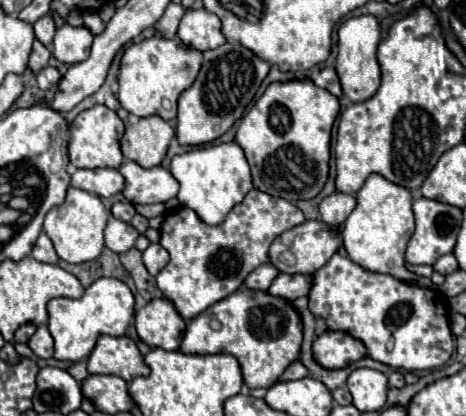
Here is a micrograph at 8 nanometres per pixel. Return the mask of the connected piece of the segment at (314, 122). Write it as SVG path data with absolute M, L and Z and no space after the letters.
M311 79L271 83L267 91L259 97L259 101L251 107L251 111L243 117L235 137L235 141L241 145L251 165L253 185L259 191L265 191L273 197L281 197L291 203L301 199L313 199L323 189L329 175L329 141L337 113L339 113L339 99L331 95L327 89L317 87Z

